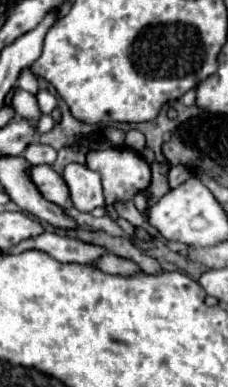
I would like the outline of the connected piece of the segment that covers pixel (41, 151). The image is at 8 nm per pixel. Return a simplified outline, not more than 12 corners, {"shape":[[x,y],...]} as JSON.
{"shape":[[34,141],[22,157],[30,165],[54,165],[56,151]]}

